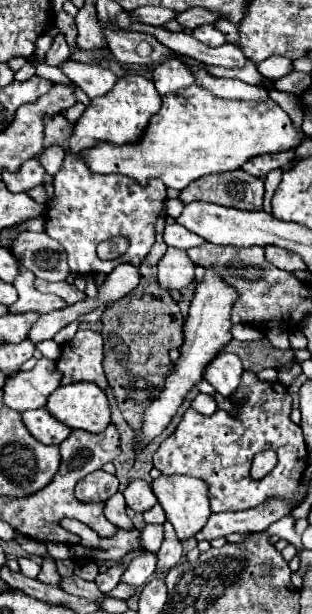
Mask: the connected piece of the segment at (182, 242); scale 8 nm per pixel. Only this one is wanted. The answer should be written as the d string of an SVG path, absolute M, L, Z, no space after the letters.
M177 222L165 226L163 239L168 246L173 246L184 251L200 246L205 242L204 238L193 234Z

